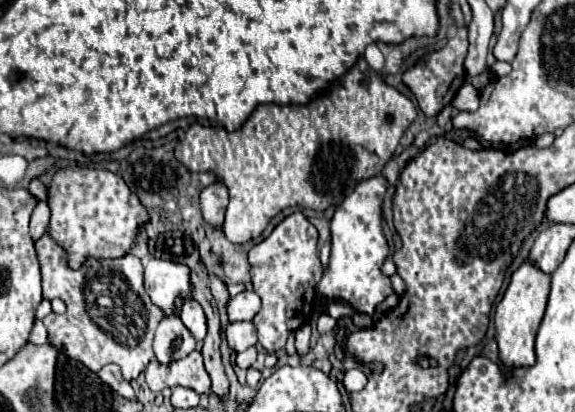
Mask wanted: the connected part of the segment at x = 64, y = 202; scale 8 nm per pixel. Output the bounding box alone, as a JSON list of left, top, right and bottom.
[49,168,147,268]

